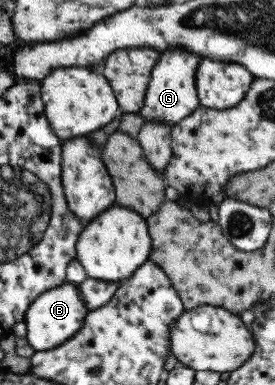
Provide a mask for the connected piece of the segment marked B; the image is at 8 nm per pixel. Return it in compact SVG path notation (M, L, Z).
M64 282L56 288L45 290L25 310L23 322L26 342L34 351L50 350L56 345L61 345L82 326L87 311L77 285Z

